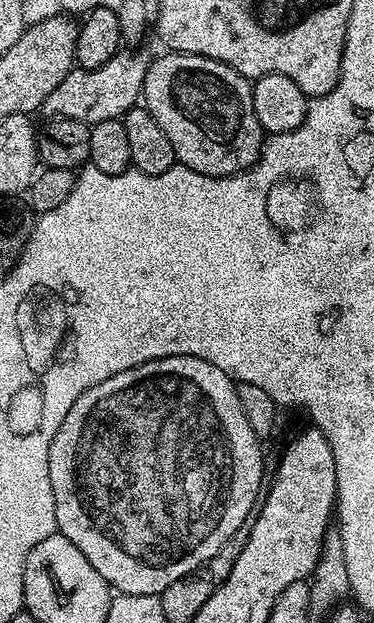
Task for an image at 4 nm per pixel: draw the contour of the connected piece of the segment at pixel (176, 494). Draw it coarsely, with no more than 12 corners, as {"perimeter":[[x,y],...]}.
{"perimeter":[[222,366],[101,380],[49,448],[56,531],[160,595],[252,517]]}

